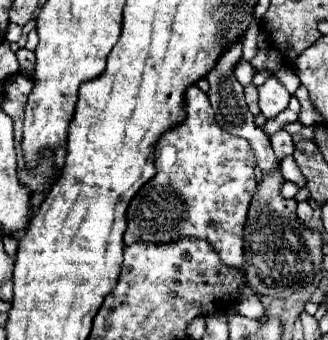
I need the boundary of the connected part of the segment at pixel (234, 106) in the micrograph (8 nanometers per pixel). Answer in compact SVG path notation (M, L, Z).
M242 40L232 44L232 48L228 48L220 60L216 62L214 70L206 76L206 80L210 82L210 92L208 92L208 98L210 98L210 104L214 108L214 114L216 114L216 122L220 124L222 130L234 134L234 136L240 136L240 138L246 138L250 142L250 148L256 156L256 164L262 172L270 172L272 168L276 168L278 164L278 158L274 156L272 152L272 146L270 146L270 138L264 136L264 132L260 132L260 128L254 124L254 116L252 112L248 110L246 106L246 100L244 100L244 90L240 86L240 82L234 78L234 66L240 62L242 58Z

